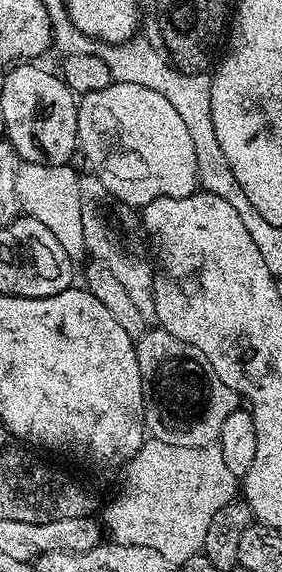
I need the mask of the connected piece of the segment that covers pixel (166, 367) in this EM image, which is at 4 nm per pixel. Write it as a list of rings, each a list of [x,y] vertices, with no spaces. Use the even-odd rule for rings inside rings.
[[[155,325],[146,331],[135,345],[137,365],[141,369],[141,393],[143,394],[143,425],[150,438],[160,439],[169,445],[186,447],[209,447],[218,440],[221,425],[225,425],[229,415],[240,410],[241,397],[209,365],[209,357],[201,349],[173,337],[173,333]]]

